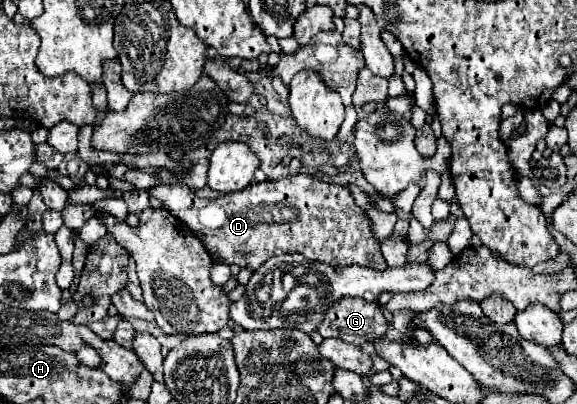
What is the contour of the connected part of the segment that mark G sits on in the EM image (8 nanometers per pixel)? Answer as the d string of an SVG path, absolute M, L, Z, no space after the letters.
M344 298L340 304L336 302L328 310L318 332L324 338L342 338L344 342L354 342L354 346L362 346L366 342L382 338L388 332L388 322L382 316L378 302L366 302L366 300L360 300L360 298Z

